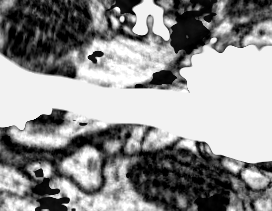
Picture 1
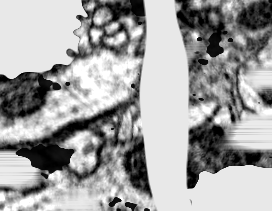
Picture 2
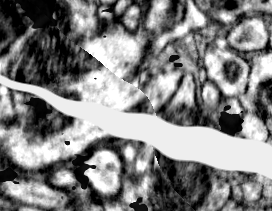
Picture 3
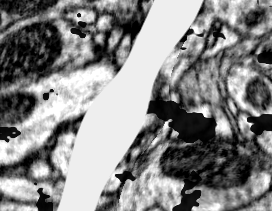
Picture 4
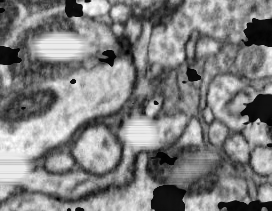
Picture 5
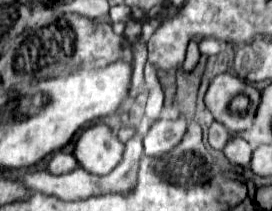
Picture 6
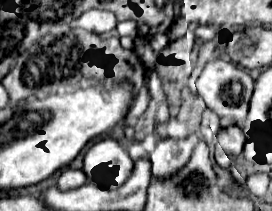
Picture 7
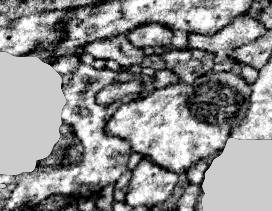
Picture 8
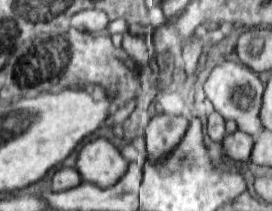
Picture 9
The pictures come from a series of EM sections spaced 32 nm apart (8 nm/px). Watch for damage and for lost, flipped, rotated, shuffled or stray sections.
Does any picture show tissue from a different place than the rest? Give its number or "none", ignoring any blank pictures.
8

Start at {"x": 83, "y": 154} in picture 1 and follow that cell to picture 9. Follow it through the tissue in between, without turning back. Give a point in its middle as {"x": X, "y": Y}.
{"x": 100, "y": 162}

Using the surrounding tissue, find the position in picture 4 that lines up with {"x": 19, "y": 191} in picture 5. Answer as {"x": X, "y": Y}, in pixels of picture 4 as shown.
{"x": 7, "y": 201}

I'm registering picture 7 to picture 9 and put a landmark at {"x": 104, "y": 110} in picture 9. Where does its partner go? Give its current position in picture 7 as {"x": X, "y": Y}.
{"x": 112, "y": 112}

